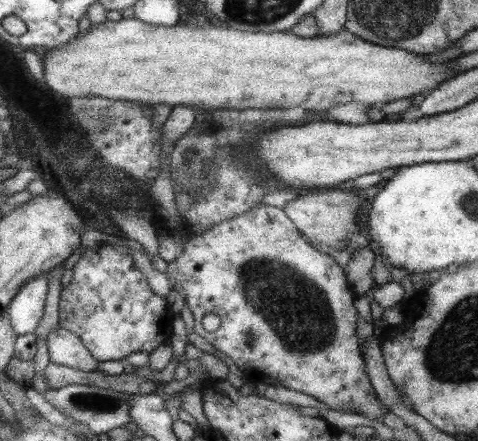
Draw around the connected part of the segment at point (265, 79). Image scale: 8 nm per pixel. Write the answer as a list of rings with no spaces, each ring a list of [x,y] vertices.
[[[137,18],[121,19],[119,21],[107,20],[101,25],[91,25],[86,33],[78,34],[73,40],[61,47],[55,47],[55,49],[48,49],[45,55],[42,55],[44,66],[44,81],[48,87],[61,93],[61,95],[67,95],[69,98],[73,97],[87,97],[89,95],[96,95],[99,97],[106,97],[112,100],[123,100],[123,101],[138,101],[142,104],[157,105],[160,103],[167,103],[167,105],[176,106],[184,104],[189,107],[193,107],[197,111],[211,111],[212,109],[233,109],[235,111],[249,108],[277,108],[283,107],[287,109],[289,107],[301,107],[307,109],[307,111],[327,111],[327,109],[333,109],[333,107],[339,107],[339,105],[345,105],[349,103],[367,104],[369,107],[382,106],[385,103],[391,101],[397,101],[397,99],[405,99],[405,97],[412,98],[414,95],[435,89],[439,83],[449,80],[452,76],[457,76],[458,71],[453,70],[450,65],[433,63],[425,58],[425,54],[417,54],[413,52],[407,52],[405,49],[388,48],[385,46],[374,44],[371,41],[367,41],[357,34],[351,33],[344,27],[339,32],[329,34],[327,36],[313,36],[312,38],[307,35],[305,37],[295,35],[291,32],[249,32],[241,31],[235,28],[230,28],[222,24],[209,24],[207,28],[203,26],[187,26],[187,24],[179,23],[172,26],[162,25],[151,25],[147,24]]]

